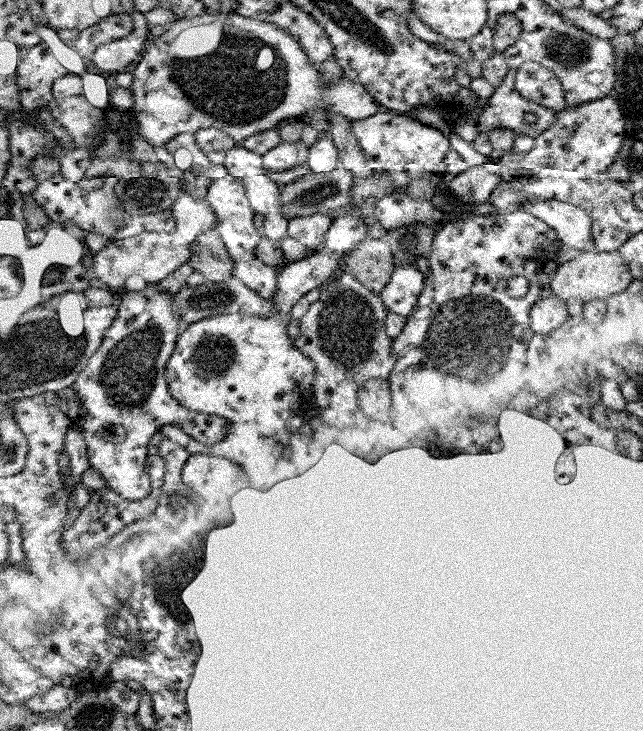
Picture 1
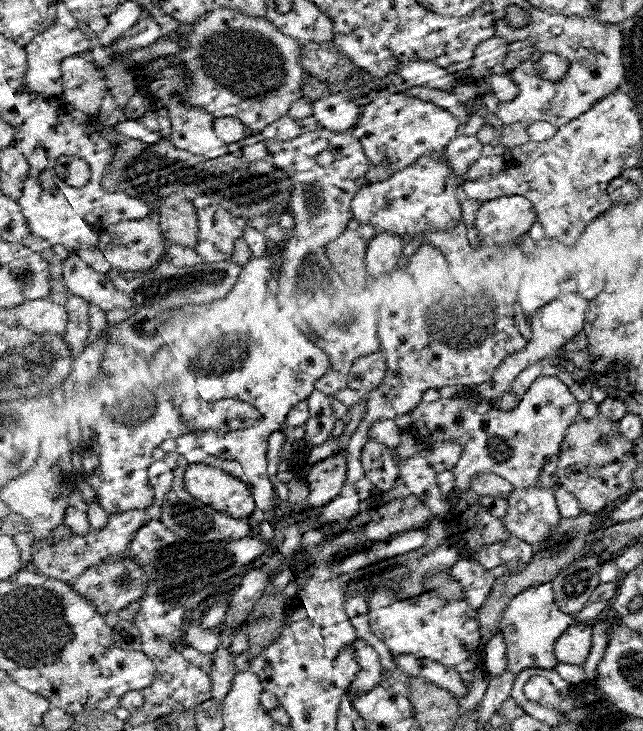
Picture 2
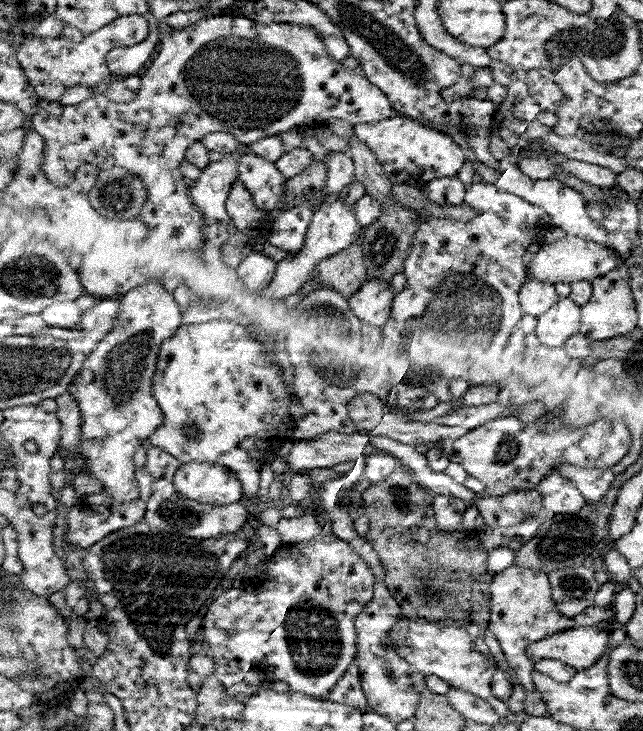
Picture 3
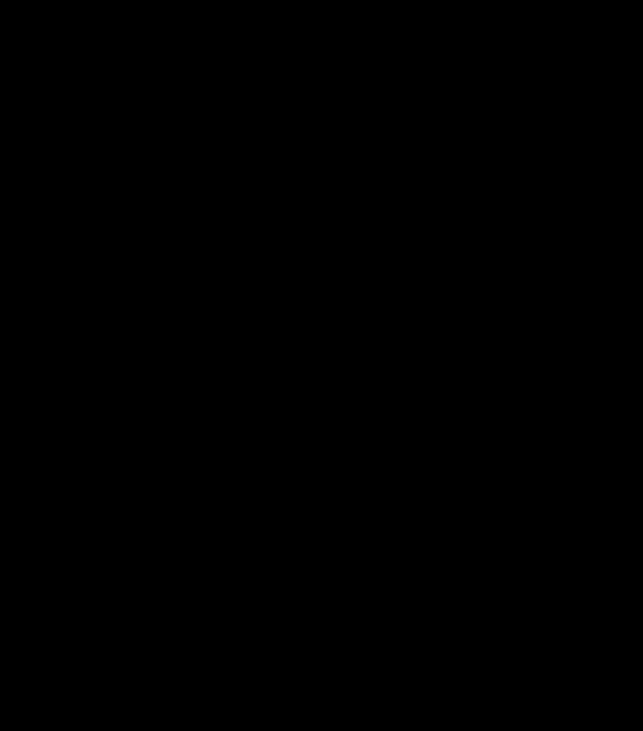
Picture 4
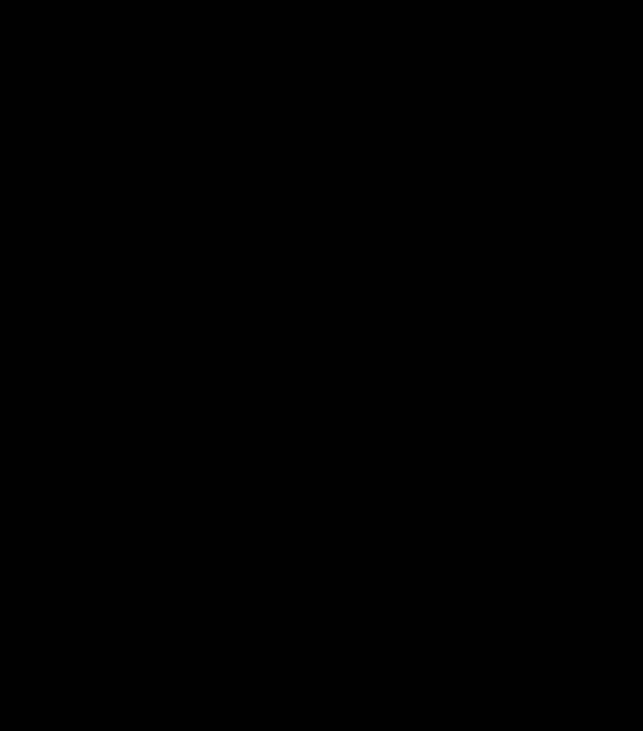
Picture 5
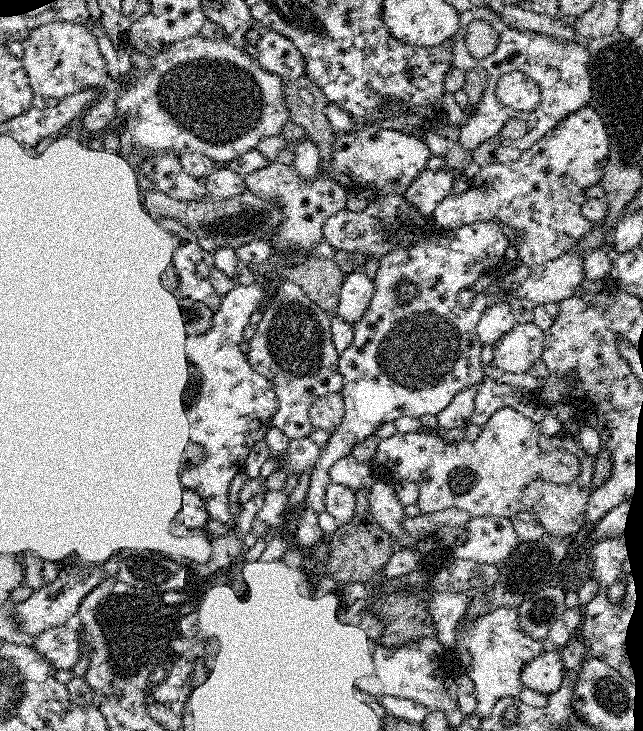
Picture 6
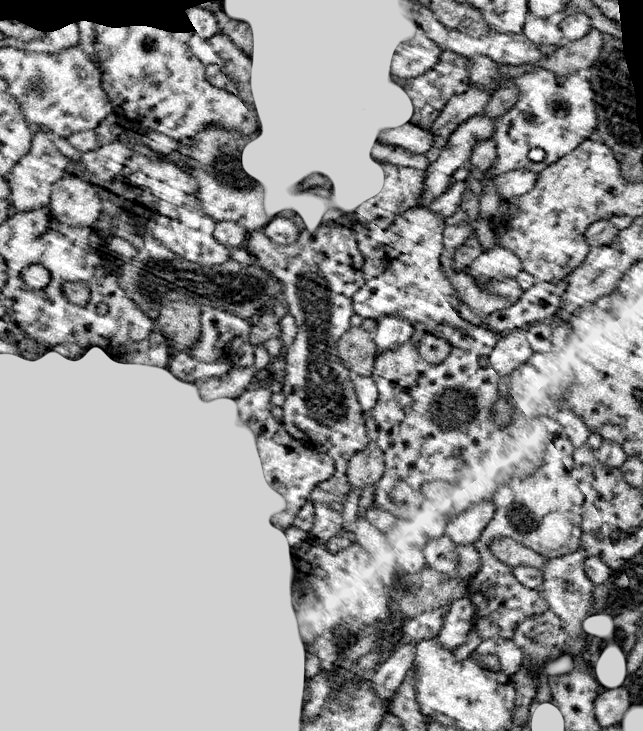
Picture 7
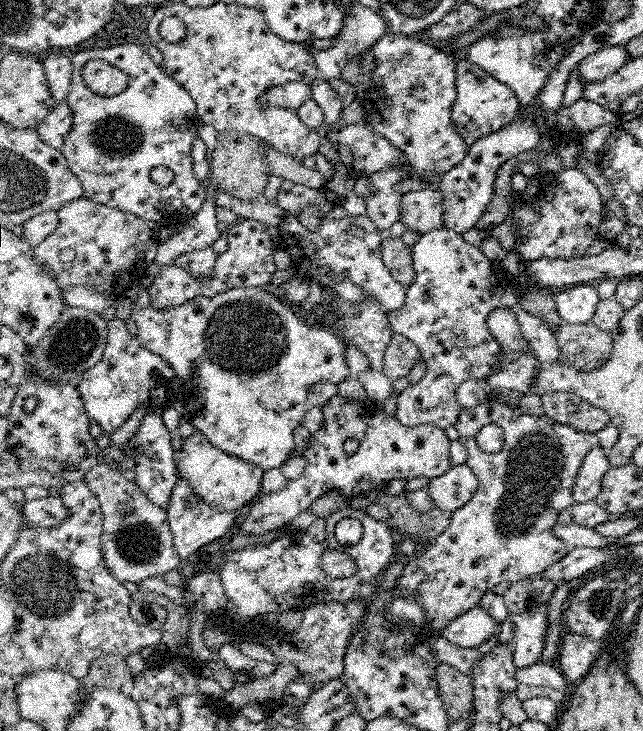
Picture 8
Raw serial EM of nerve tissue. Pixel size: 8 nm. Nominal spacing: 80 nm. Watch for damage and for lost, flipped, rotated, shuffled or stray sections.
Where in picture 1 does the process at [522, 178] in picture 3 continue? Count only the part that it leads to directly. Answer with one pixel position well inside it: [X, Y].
[574, 228]

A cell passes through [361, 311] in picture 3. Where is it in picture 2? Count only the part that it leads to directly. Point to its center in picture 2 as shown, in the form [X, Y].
[386, 251]

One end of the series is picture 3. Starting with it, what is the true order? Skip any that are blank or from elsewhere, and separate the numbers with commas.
3, 1, 6, 2, 7, 8

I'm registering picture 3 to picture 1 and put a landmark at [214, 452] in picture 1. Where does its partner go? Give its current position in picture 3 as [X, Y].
[204, 462]

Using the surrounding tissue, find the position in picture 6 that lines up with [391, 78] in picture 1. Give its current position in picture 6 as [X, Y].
[370, 93]

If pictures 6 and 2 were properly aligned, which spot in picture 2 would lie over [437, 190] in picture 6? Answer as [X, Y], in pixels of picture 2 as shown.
[464, 164]

